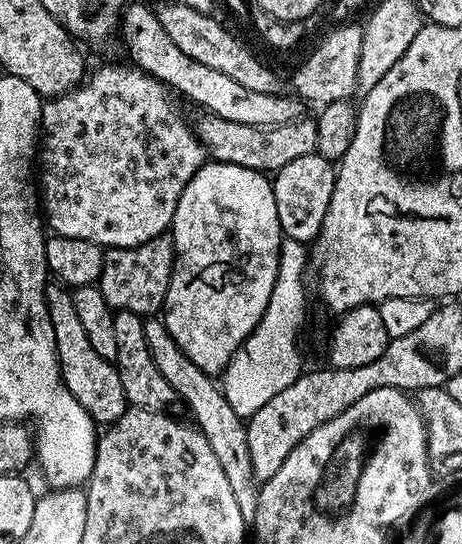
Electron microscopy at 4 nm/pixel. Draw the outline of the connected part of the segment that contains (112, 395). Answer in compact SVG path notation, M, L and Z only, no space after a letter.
M50 281L46 284L46 304L48 317L52 321L52 333L56 337L56 353L62 374L62 384L84 405L84 409L94 418L95 424L114 423L125 411L128 404L124 397L124 385L120 385L120 373L111 360L100 357L88 342L88 336L76 313L74 296L63 284Z

